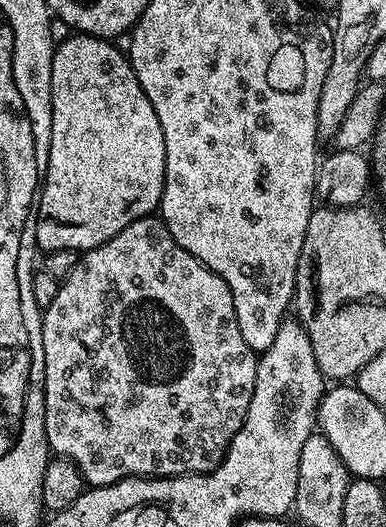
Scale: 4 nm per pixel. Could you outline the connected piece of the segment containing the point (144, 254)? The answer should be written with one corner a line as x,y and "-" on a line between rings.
155,214
147,215
130,225
126,225
126,229
122,229
122,233
118,233
118,237
110,237
110,241
106,241
102,245
81,254
79,261
74,265
74,269
62,280
58,289
58,297
54,297
54,301
50,301
43,308
42,349
44,350
44,424
46,425
48,449
53,456
70,460
80,470
88,487
105,487
123,479
135,479
137,477
206,475
209,471
216,470
216,466
224,460
224,455
228,452
228,446
234,437
234,433
238,433
238,429
244,423
244,418
250,409
250,401
254,397
254,389
256,388
258,355
257,352
250,349
250,345
246,345
246,341
242,341
242,329
238,329
238,317
234,313
234,297
230,293
226,281
222,281
222,277
215,275
209,267
202,265
190,253
186,253
186,249
182,249
182,245
178,245
178,241
174,241
174,237
170,233
168,226
164,224
164,220

